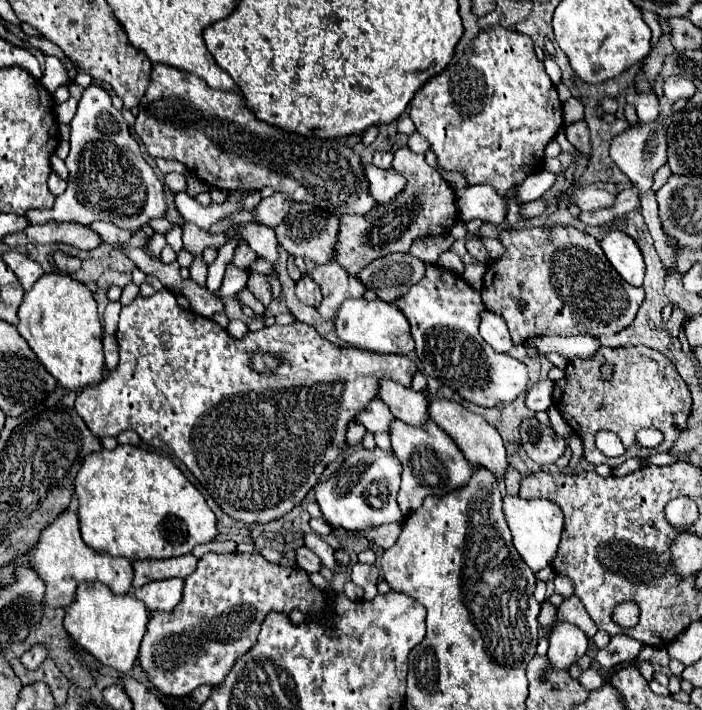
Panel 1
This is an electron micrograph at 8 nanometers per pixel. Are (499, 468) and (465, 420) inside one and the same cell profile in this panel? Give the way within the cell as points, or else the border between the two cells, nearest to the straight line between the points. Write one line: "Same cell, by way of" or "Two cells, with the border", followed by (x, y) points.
Same cell, by way of (498, 467)

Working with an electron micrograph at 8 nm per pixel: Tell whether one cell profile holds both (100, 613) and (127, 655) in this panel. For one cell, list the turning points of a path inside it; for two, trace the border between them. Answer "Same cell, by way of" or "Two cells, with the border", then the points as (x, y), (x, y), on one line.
Same cell, by way of (116, 639), (128, 651)

